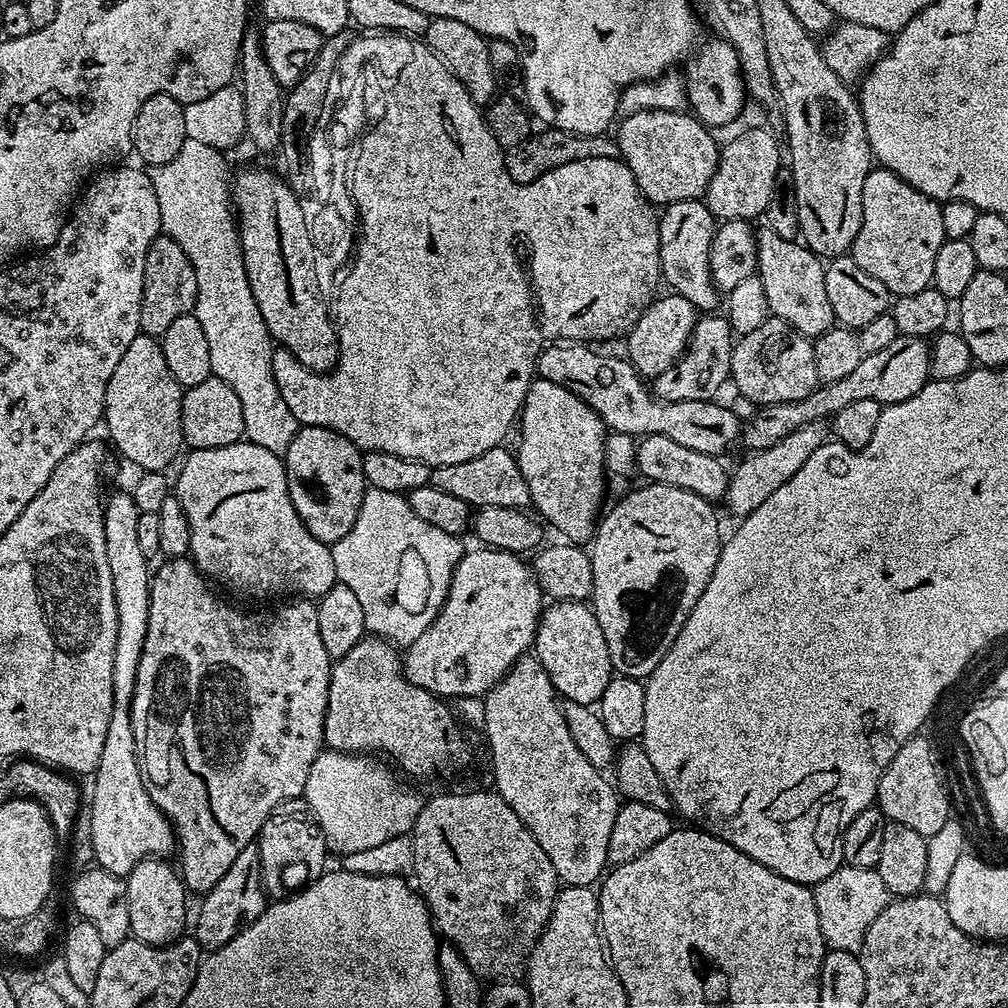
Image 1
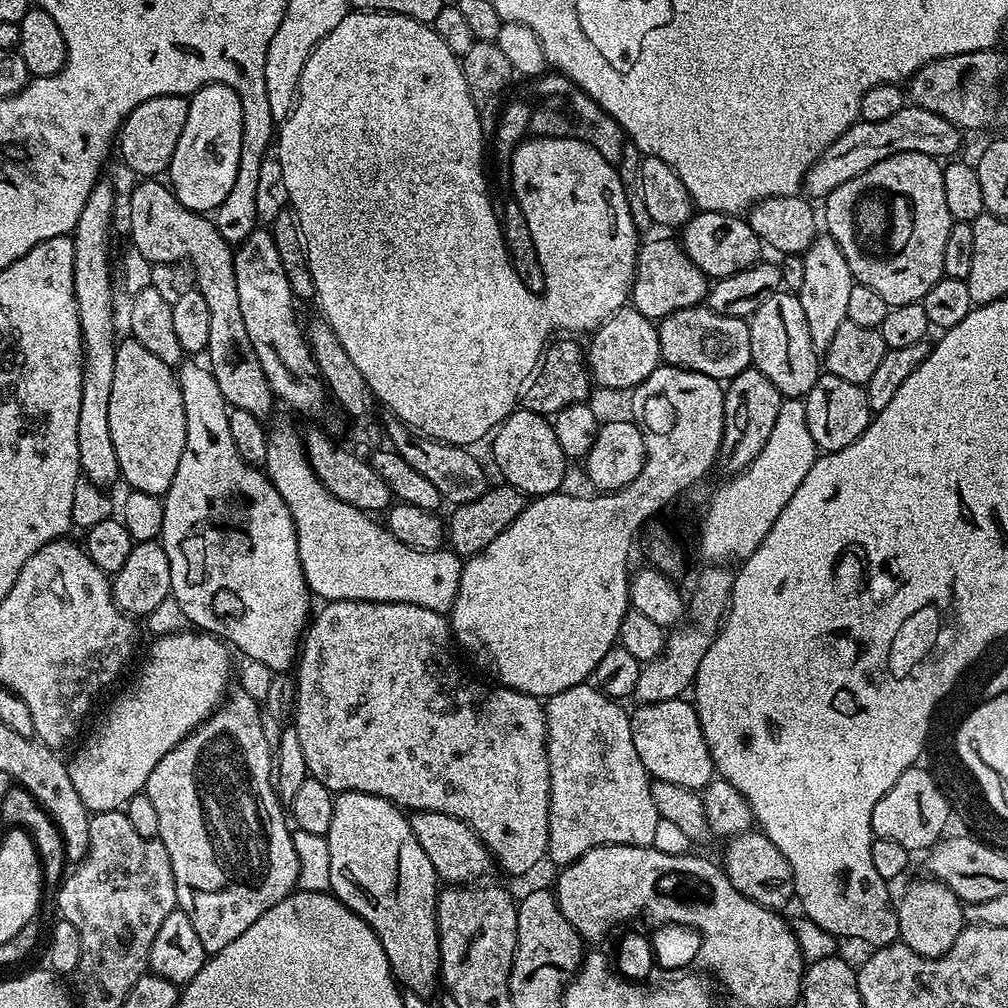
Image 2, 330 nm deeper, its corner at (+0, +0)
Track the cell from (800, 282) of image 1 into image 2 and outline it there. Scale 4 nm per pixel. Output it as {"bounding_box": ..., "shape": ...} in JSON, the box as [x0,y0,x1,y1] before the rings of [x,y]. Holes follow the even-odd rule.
{"bounding_box":[683,211,761,278],"shape":[[[697,211],[688,223],[683,225],[683,232],[684,253],[698,266],[698,270],[702,270],[709,278],[729,276],[738,270],[746,270],[761,259],[760,239],[756,237],[754,230],[743,215],[730,212]]]}

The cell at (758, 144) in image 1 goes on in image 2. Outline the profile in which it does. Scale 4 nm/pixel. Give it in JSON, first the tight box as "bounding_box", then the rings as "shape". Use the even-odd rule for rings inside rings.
{"bounding_box":[803,106,962,198],"shape":[[[905,106],[902,110],[898,110],[898,114],[886,118],[886,122],[860,120],[848,127],[846,134],[839,136],[817,158],[816,163],[804,177],[803,191],[812,198],[817,198],[816,196],[826,198],[834,189],[842,186],[842,182],[850,182],[850,178],[858,178],[858,174],[870,170],[870,166],[898,154],[913,152],[933,158],[955,157],[959,153],[956,151],[960,148],[960,136],[962,136],[961,129],[955,124],[930,110],[915,106]]]}

